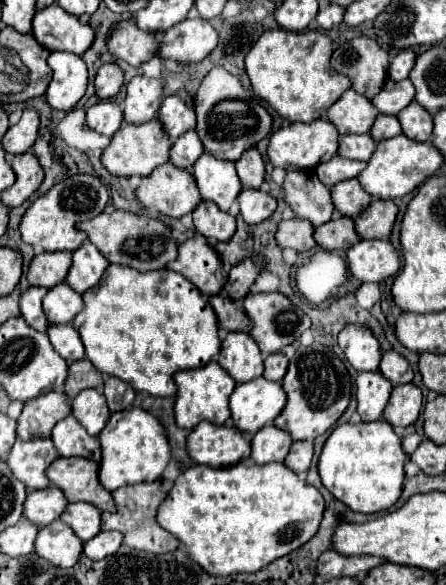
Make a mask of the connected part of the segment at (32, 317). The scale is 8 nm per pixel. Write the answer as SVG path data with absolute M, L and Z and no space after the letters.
M29 288L27 292L21 294L21 300L19 300L21 316L25 318L25 322L41 332L45 332L49 328L47 318L41 308L41 300L45 294L47 294L47 288Z

